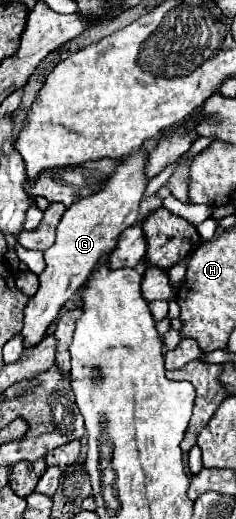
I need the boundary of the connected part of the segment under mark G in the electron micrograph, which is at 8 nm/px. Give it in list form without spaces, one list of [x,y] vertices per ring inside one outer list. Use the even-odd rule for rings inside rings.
[[[135,152],[123,158],[123,162],[111,174],[101,192],[81,198],[63,214],[57,226],[55,244],[45,250],[47,268],[39,274],[39,290],[27,302],[25,308],[25,320],[21,330],[25,336],[25,346],[35,346],[43,338],[47,326],[57,318],[59,310],[73,296],[73,292],[81,284],[85,284],[85,280],[101,262],[101,258],[105,258],[115,248],[119,234],[137,222],[139,202],[143,198],[143,190],[147,184],[147,178],[143,176],[145,162],[147,154],[143,152]]]

